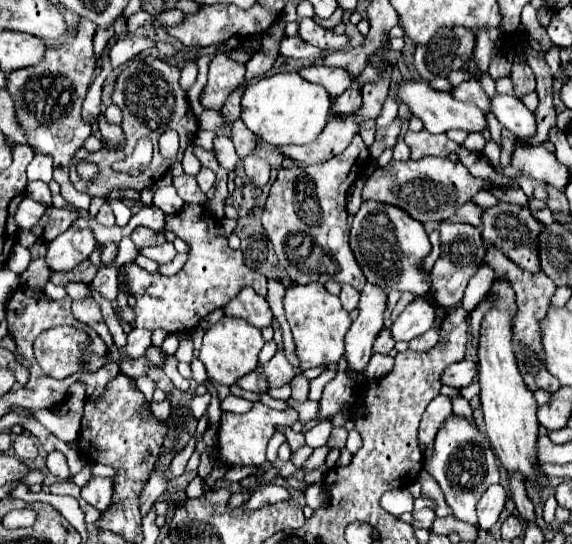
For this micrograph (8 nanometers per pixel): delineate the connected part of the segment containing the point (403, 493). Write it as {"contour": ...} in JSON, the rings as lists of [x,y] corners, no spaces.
{"contour":[[[397,488],[386,492],[381,497],[381,506],[389,513],[399,516],[413,511],[415,498],[407,488]]]}

